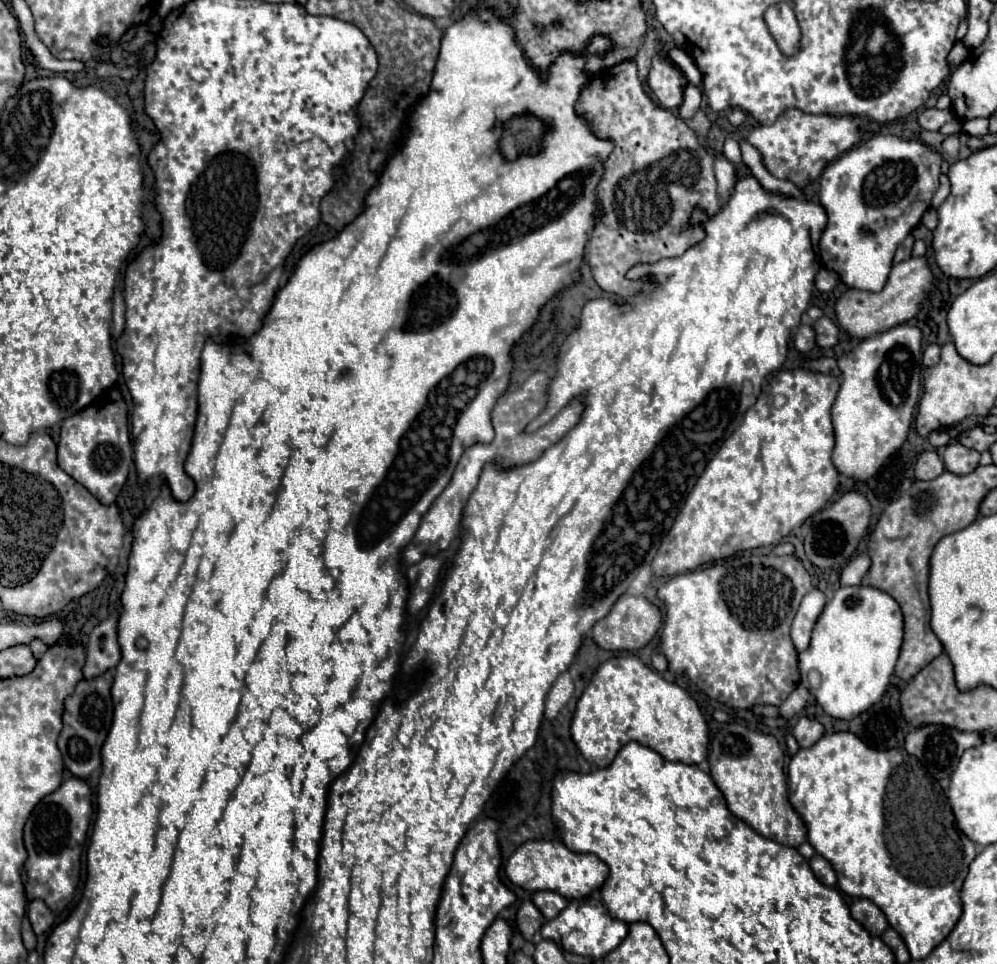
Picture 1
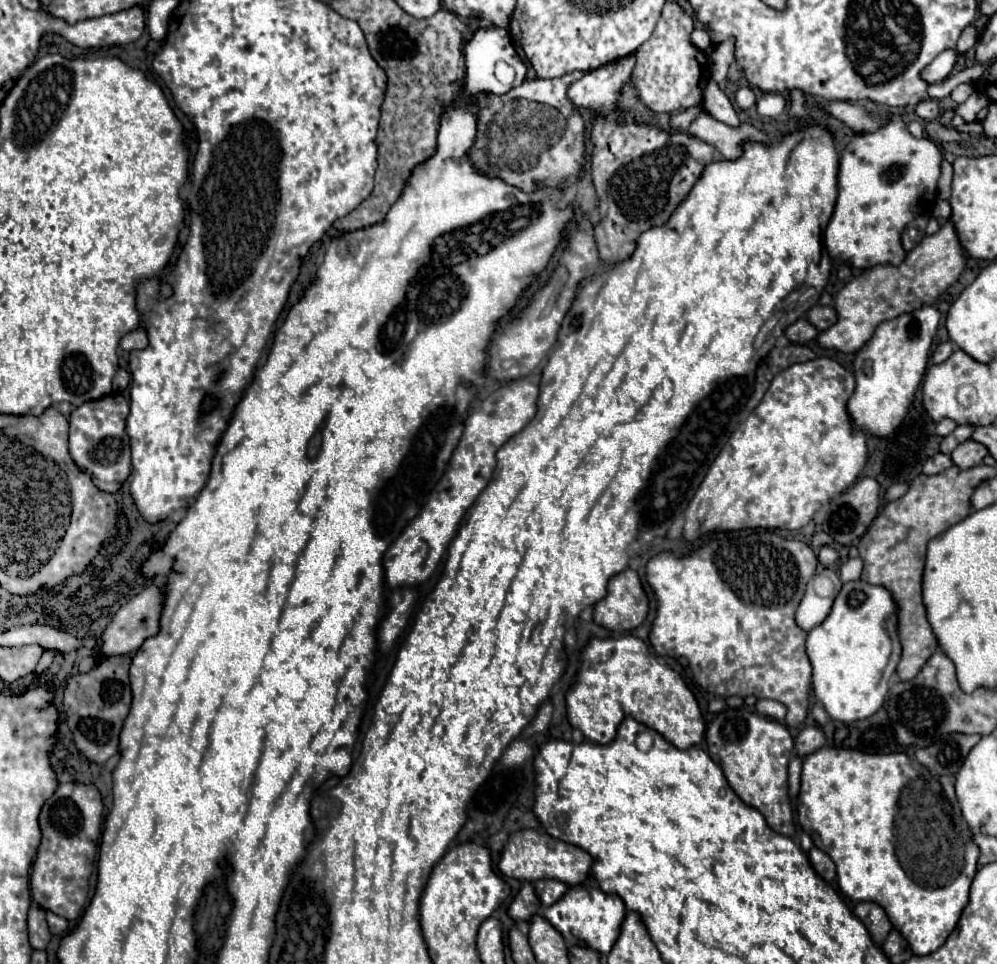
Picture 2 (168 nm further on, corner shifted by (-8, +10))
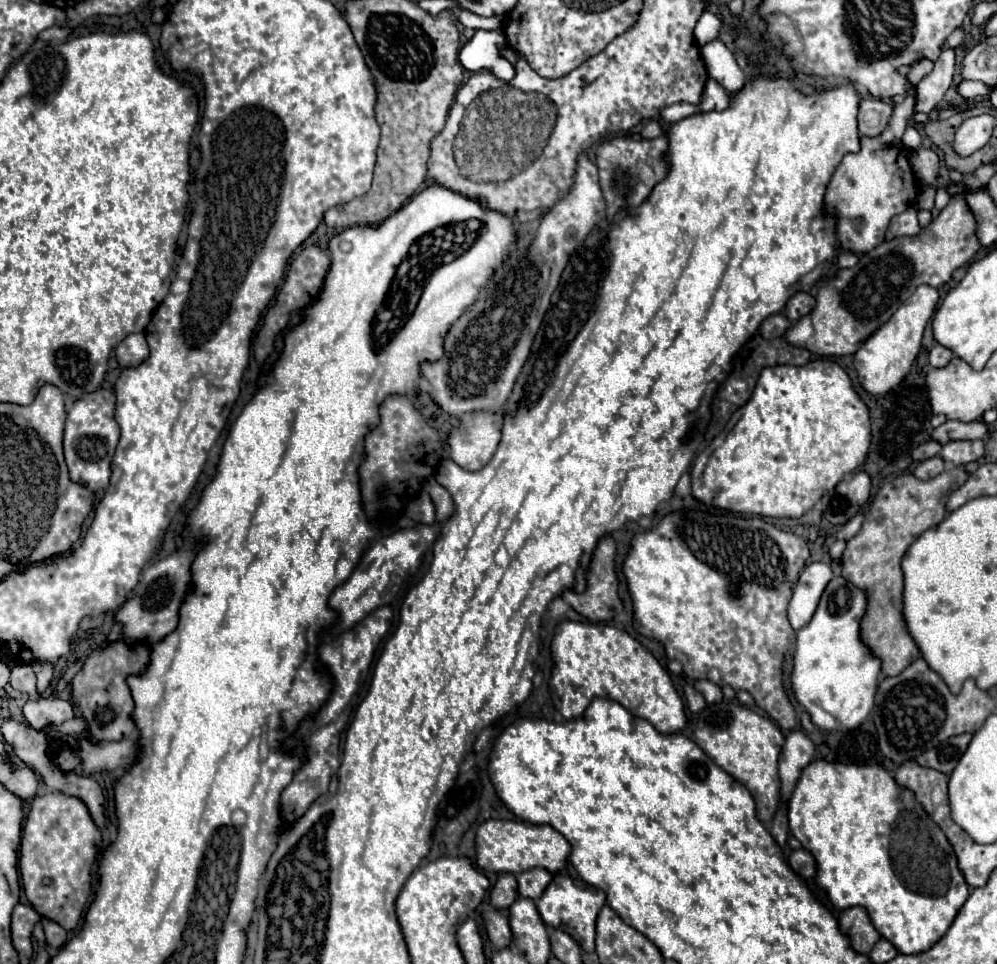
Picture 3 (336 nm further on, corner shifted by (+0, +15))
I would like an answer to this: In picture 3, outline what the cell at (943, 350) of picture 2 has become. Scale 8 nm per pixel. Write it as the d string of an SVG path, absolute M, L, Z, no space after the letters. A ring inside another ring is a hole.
M935 344L935 346L931 348L931 352L929 352L929 362L931 362L933 368L945 366L951 358L953 358L953 352L951 352L949 348L941 346L941 344Z

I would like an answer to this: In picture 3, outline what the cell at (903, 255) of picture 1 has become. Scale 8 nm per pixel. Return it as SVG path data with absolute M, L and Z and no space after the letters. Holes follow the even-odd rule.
M907 208L903 214L895 216L889 226L889 238L899 238L905 234L917 234L921 228L917 224L917 208Z

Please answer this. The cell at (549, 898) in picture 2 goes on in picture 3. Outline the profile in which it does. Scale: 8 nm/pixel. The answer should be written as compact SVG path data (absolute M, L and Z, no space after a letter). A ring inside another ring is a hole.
M533 868L527 872L521 872L517 876L519 882L519 894L531 900L539 900L539 896L545 892L547 884L551 884L553 876L545 868Z

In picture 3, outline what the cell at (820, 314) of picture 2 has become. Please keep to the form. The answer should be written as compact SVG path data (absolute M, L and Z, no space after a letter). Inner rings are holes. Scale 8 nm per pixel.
M797 292L785 306L785 316L791 320L791 322L797 322L801 320L803 316L807 316L811 310L815 308L815 298L807 292Z

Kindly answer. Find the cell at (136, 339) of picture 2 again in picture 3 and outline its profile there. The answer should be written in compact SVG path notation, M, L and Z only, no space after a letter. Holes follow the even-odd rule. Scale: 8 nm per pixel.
M129 334L117 348L115 348L117 360L121 366L137 366L139 362L145 360L149 354L147 342L143 334Z

